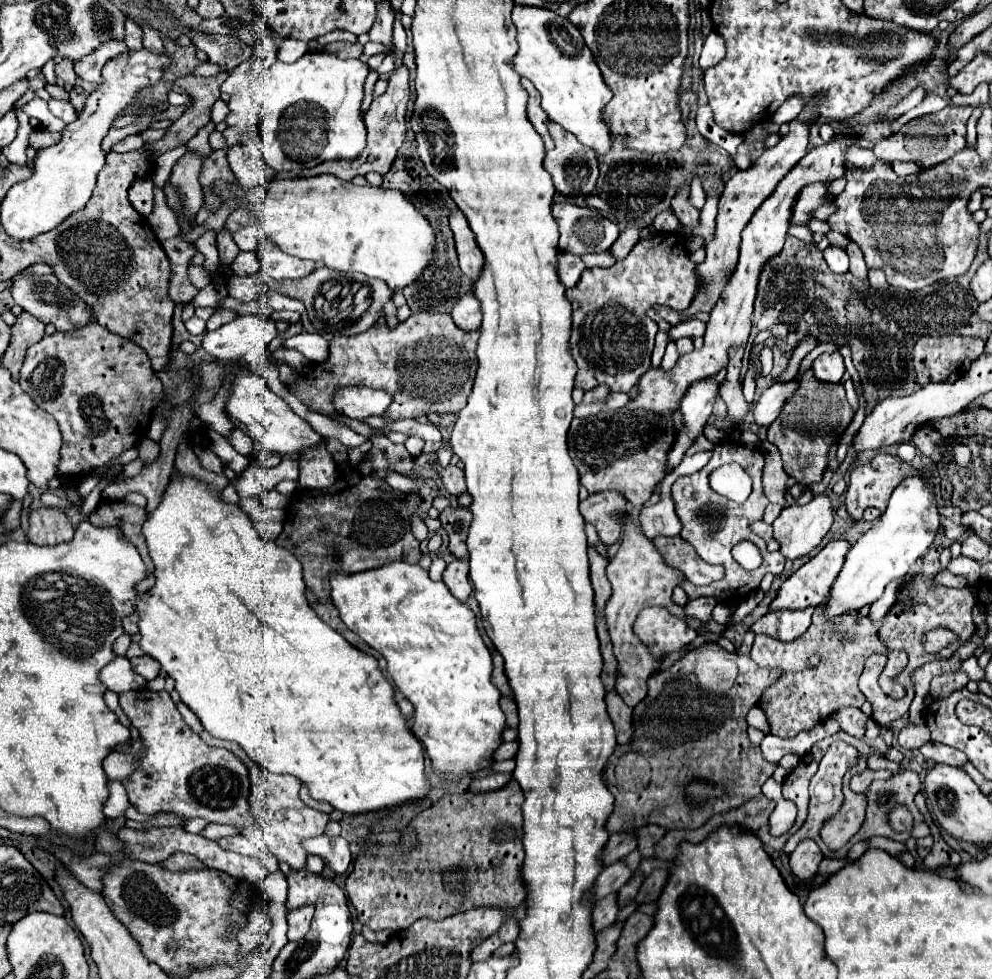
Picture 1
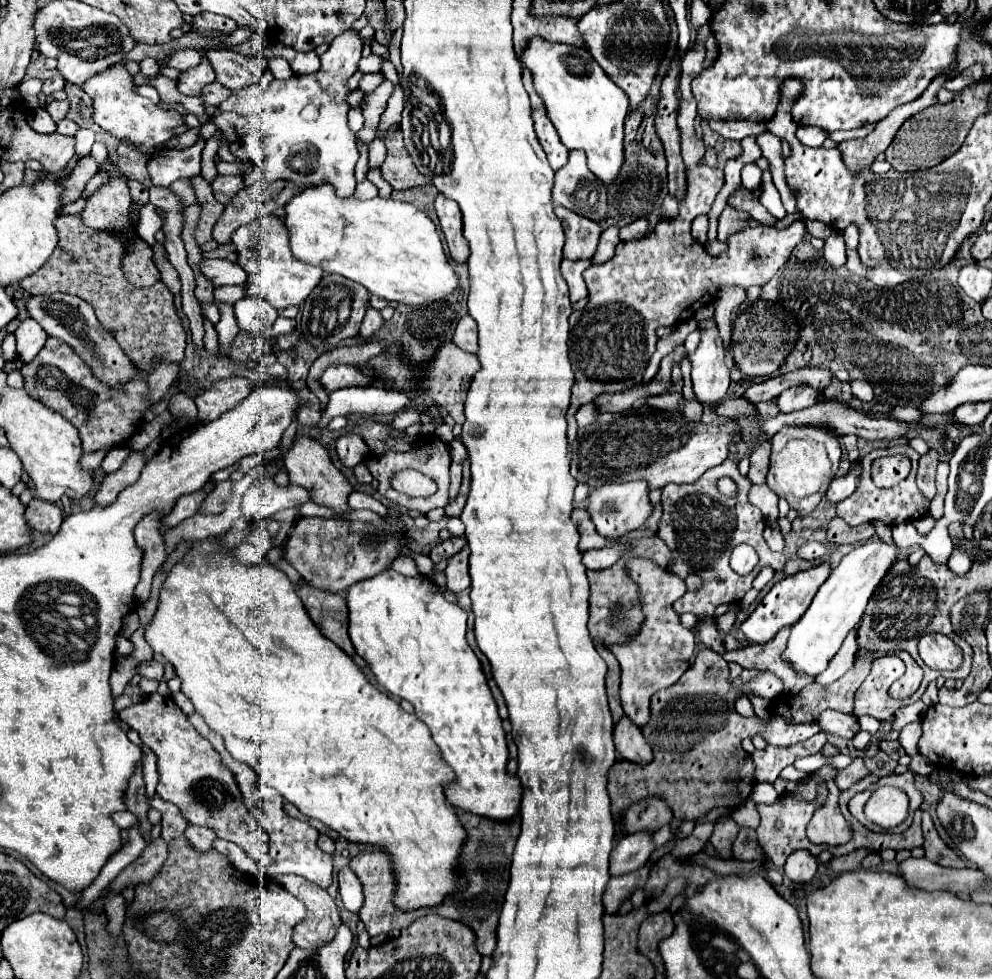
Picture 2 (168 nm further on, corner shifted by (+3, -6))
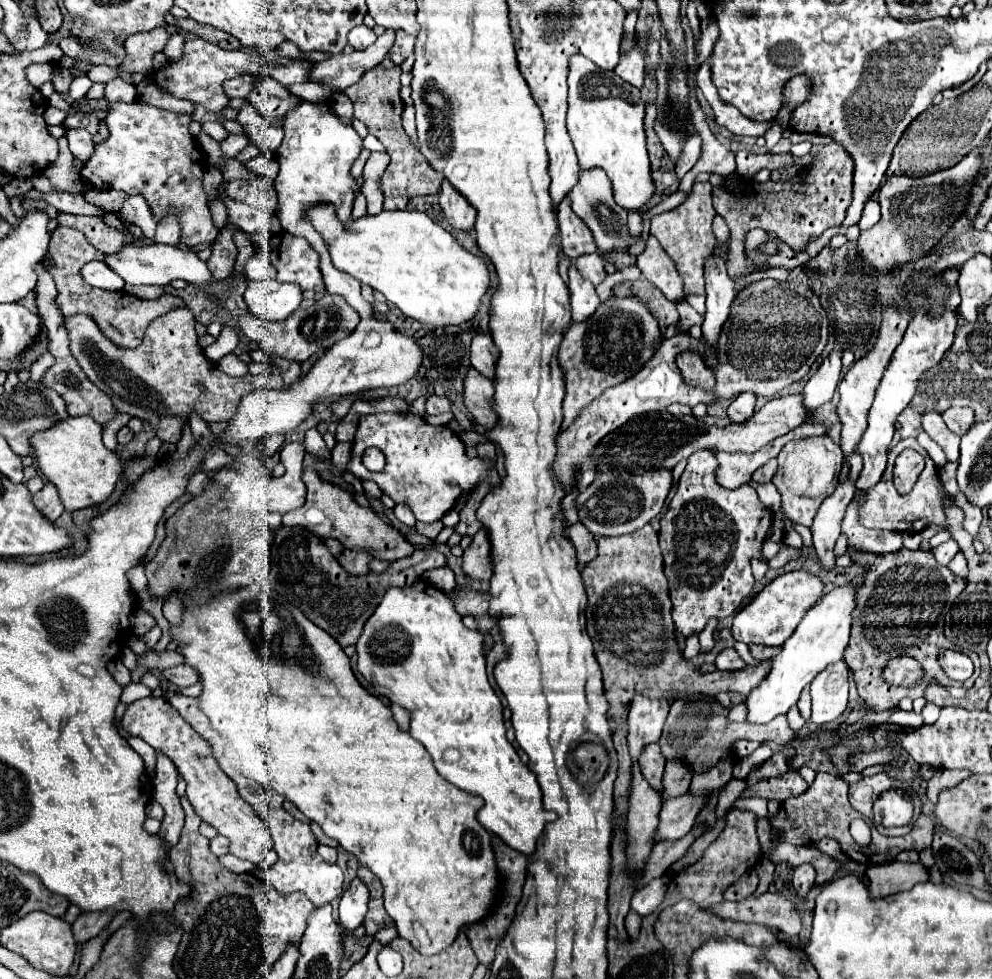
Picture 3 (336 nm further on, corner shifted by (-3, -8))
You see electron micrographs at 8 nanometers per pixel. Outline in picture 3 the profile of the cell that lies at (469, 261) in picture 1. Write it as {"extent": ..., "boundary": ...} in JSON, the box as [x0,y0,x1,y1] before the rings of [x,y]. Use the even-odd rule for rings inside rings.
{"extent":[440,181,476,233],"boundary":[[[444,181],[440,189],[440,207],[444,211],[446,221],[454,229],[464,233],[470,233],[474,229],[474,223],[476,223],[474,207],[448,181]]]}

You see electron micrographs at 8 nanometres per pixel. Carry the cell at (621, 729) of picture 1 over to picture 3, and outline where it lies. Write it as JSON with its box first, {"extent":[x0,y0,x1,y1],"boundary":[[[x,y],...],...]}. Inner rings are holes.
{"extent":[638,743,666,791],"boundary":[[[658,743],[646,745],[646,747],[642,749],[642,755],[640,755],[640,759],[638,759],[638,765],[640,765],[640,771],[642,771],[644,779],[646,779],[656,791],[662,791],[662,773],[664,773],[666,759],[662,757]]]}

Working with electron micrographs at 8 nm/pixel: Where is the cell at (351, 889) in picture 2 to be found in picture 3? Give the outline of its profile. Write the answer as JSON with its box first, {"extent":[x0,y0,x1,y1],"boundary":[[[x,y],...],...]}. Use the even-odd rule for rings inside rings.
{"extent":[340,879,370,931],"boundary":[[[354,879],[348,889],[342,893],[340,899],[340,923],[346,927],[346,931],[354,931],[358,925],[362,925],[366,913],[368,913],[368,902],[370,891],[360,879]]]}

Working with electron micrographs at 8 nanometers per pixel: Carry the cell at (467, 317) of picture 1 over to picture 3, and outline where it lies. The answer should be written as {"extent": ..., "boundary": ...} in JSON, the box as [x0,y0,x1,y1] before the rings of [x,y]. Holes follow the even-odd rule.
{"extent":[470,333,498,377],"boundary":[[[478,333],[472,339],[470,345],[470,363],[486,377],[494,377],[494,365],[496,365],[498,351],[492,343],[492,337],[486,333]]]}

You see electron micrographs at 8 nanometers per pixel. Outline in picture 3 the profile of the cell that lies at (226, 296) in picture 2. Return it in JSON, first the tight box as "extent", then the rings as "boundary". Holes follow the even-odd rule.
{"extent":[246,257,276,281],"boundary":[[[252,257],[248,263],[248,277],[246,281],[264,281],[264,279],[274,279],[276,277],[276,267],[264,259]]]}

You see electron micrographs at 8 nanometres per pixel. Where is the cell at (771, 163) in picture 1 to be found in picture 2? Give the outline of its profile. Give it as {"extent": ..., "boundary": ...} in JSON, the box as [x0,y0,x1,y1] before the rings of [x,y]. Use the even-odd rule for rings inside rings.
{"extent":[718,207,750,241],"boundary":[[[726,207],[718,219],[718,241],[728,241],[728,237],[740,229],[746,227],[746,221],[750,215],[744,211],[738,211],[734,207]]]}

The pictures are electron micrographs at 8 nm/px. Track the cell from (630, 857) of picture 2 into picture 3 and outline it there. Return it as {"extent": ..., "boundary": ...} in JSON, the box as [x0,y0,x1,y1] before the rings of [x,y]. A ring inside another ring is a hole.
{"extent":[654,793,706,843],"boundary":[[[684,793],[678,799],[666,801],[660,811],[658,835],[654,835],[654,843],[674,841],[684,837],[692,829],[696,815],[704,809],[704,805],[706,805],[706,799],[694,799],[690,797],[690,793]]]}

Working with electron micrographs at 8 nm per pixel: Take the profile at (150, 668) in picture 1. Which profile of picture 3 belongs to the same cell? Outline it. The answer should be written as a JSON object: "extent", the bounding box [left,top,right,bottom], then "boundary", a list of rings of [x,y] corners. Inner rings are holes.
{"extent":[162,665,198,689],"boundary":[[[174,665],[162,671],[164,677],[174,683],[178,689],[184,689],[188,685],[194,685],[198,681],[198,673],[194,669],[190,669],[188,665]]]}

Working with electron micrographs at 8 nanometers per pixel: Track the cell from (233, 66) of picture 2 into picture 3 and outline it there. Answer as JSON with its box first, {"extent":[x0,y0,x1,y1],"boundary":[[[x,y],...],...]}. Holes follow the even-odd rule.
{"extent":[248,77,298,121],"boundary":[[[262,77],[260,81],[254,81],[254,89],[248,95],[248,101],[258,111],[262,111],[266,121],[272,121],[274,117],[284,121],[284,115],[292,107],[298,105],[296,97],[290,95],[288,89],[282,87],[282,83],[278,83],[276,79],[270,79],[270,77]]]}

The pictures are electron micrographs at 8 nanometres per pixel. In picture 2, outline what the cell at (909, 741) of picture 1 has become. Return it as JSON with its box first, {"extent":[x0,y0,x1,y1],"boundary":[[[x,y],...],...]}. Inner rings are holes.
{"extent":[880,741,904,761],"boundary":[[[882,741],[882,743],[880,743],[880,749],[882,749],[890,759],[894,759],[894,761],[898,761],[900,755],[904,753],[898,741]]]}

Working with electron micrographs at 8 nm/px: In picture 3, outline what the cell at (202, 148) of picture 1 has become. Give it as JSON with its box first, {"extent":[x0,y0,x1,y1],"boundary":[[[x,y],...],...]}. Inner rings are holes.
{"extent":[154,215,180,245],"boundary":[[[166,215],[166,219],[160,219],[154,241],[156,243],[178,245],[178,241],[180,241],[180,227],[178,227],[178,219],[174,219],[174,215]]]}

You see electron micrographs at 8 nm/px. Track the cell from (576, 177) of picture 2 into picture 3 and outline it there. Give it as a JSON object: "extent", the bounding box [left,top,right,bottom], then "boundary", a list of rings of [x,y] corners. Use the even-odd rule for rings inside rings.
{"extent":[566,167,636,269],"boundary":[[[592,167],[590,171],[580,171],[580,179],[578,183],[568,191],[566,195],[572,203],[574,213],[590,227],[590,231],[594,233],[596,245],[600,253],[608,253],[604,259],[606,261],[614,261],[620,269],[626,265],[636,263],[636,259],[628,257],[628,227],[626,227],[626,219],[628,219],[628,211],[624,207],[618,207],[614,197],[612,197],[612,189],[610,189],[610,181],[606,177],[606,173],[602,169]]]}

